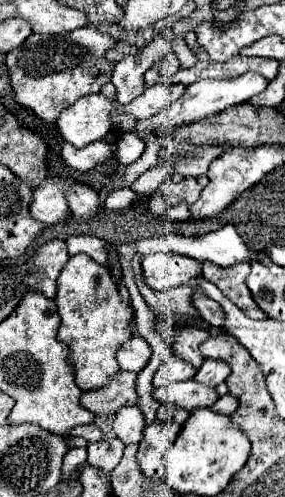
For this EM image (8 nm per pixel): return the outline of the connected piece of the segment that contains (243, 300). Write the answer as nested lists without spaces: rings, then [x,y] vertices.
[[[203,262],[203,278],[217,284],[219,290],[235,304],[239,306],[249,318],[253,320],[261,320],[267,318],[267,314],[255,304],[255,300],[251,298],[249,288],[245,286],[245,280],[249,276],[249,264],[239,262],[237,266],[217,266],[213,262]]]

